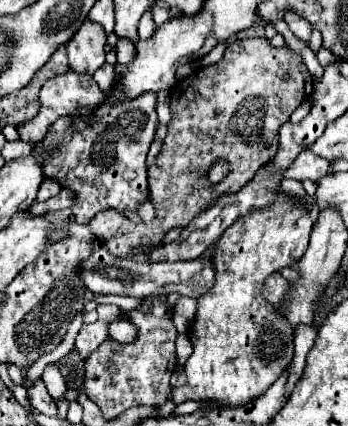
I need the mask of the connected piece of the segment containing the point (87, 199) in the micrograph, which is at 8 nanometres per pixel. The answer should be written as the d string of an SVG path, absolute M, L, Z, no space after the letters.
M154 93L138 97L138 101L126 101L126 105L102 105L90 125L74 123L74 127L70 127L68 117L62 117L62 121L52 125L46 139L36 145L36 153L54 145L58 147L44 165L44 177L54 179L60 187L74 193L70 209L76 223L88 225L88 221L104 209L116 209L120 213L136 211L150 199L146 155L156 135L156 125L158 117Z

